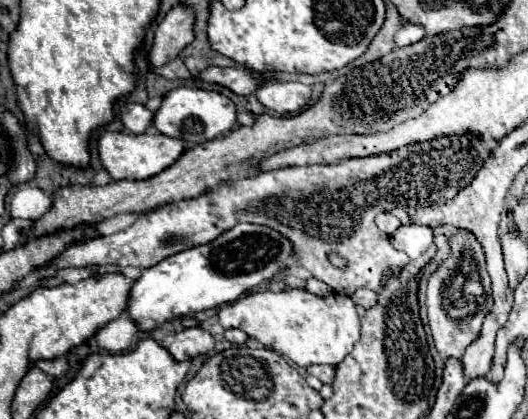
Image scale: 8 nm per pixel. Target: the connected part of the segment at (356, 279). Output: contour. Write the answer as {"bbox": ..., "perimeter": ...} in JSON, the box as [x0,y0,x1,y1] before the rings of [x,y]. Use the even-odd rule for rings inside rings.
{"bbox":[50,135,486,295],"perimeter":[[[466,135],[414,143],[386,155],[348,159],[338,165],[286,167],[258,173],[196,199],[158,207],[120,233],[96,237],[86,243],[74,243],[54,259],[50,267],[94,269],[102,265],[132,265],[148,269],[182,249],[206,245],[206,241],[214,241],[214,237],[220,237],[226,229],[244,221],[272,227],[284,235],[292,243],[292,255],[296,261],[310,271],[312,277],[330,285],[334,293],[352,295],[360,285],[376,291],[384,271],[400,269],[410,261],[406,253],[396,251],[386,233],[376,227],[376,215],[394,207],[426,207],[454,197],[458,189],[466,187],[474,179],[486,157],[486,143],[478,137]],[[330,249],[348,259],[346,271],[338,271],[326,261],[326,251]]]}

